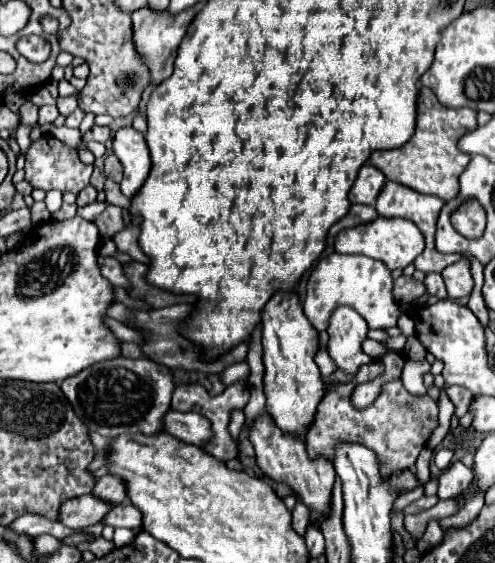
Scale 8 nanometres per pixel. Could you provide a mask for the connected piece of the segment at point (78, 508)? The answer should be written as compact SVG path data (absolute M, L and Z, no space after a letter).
M86 494L62 502L58 518L68 528L86 528L98 524L110 508L112 508L110 504L94 498L92 494Z

